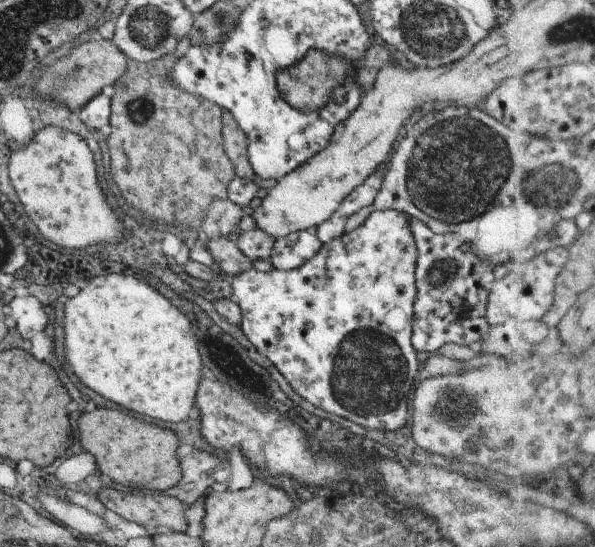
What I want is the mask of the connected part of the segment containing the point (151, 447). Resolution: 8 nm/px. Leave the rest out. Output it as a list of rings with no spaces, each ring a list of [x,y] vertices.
[[[98,407],[96,411],[84,413],[78,425],[84,451],[92,453],[100,471],[110,475],[114,481],[132,489],[166,491],[181,480],[183,473],[180,471],[180,457],[176,456],[176,449],[181,444],[174,431],[144,423],[134,415],[108,407]]]

